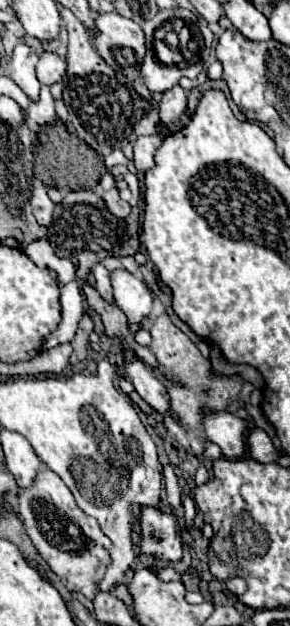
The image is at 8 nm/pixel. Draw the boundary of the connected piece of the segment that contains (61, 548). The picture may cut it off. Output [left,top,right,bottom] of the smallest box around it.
[18,466,112,600]

